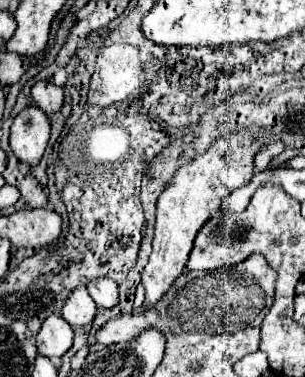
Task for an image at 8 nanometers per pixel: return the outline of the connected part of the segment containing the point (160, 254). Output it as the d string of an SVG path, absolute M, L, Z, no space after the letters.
M249 132L223 134L203 156L191 160L187 166L177 170L169 186L165 186L157 200L153 252L149 256L149 264L145 266L141 280L141 284L145 286L145 302L141 306L141 312L151 310L171 290L173 282L183 274L197 230L209 220L213 212L219 210L225 196L249 184L253 176L253 156L261 148L261 142L257 142Z

